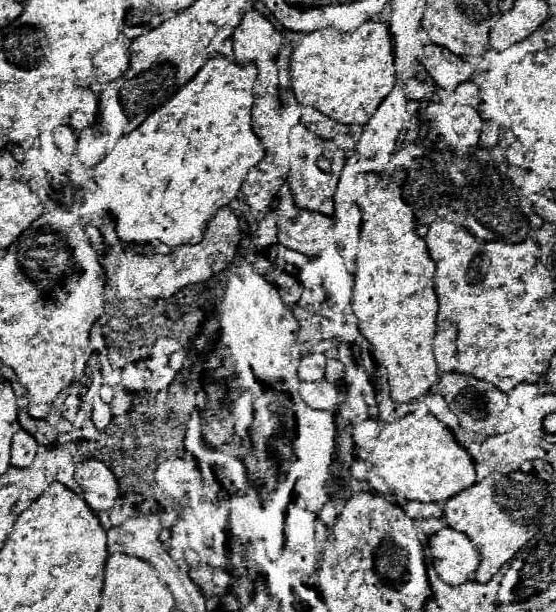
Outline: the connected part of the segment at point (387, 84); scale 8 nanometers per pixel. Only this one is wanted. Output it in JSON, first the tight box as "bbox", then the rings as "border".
{"bbox":[291,22,393,126],"border":[[[363,22],[355,32],[335,34],[315,30],[301,36],[291,54],[291,88],[301,106],[315,108],[321,114],[345,126],[365,126],[375,114],[379,102],[393,88],[393,58],[387,30],[375,22]]]}

